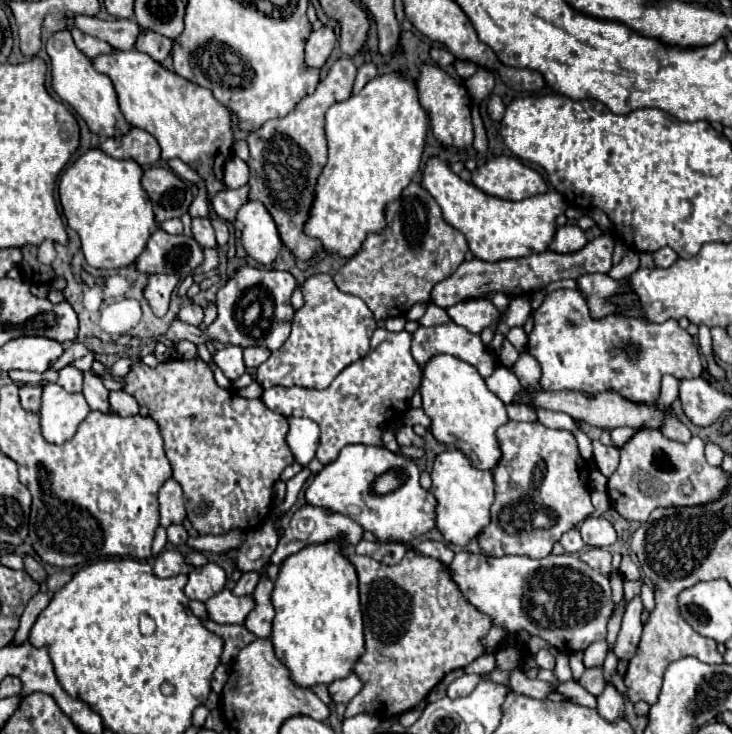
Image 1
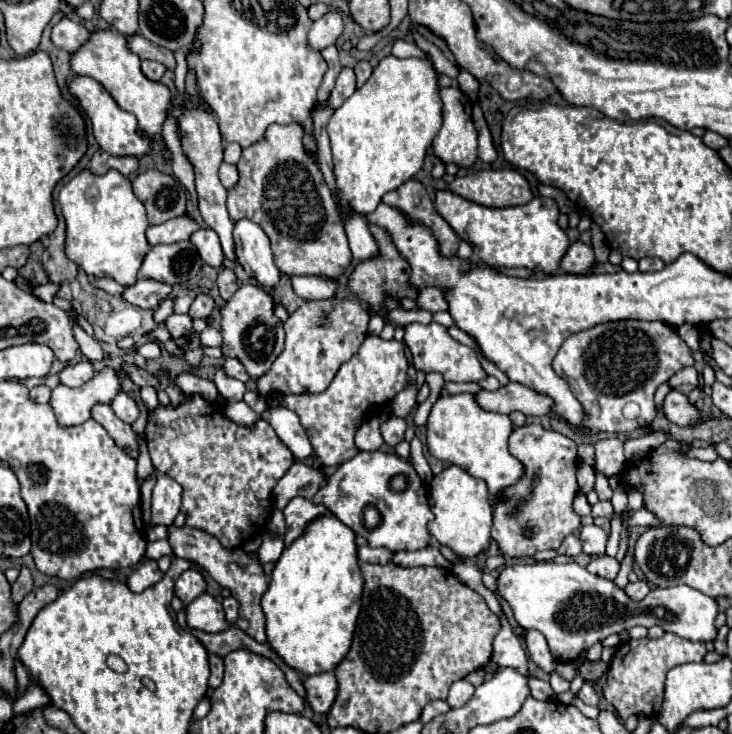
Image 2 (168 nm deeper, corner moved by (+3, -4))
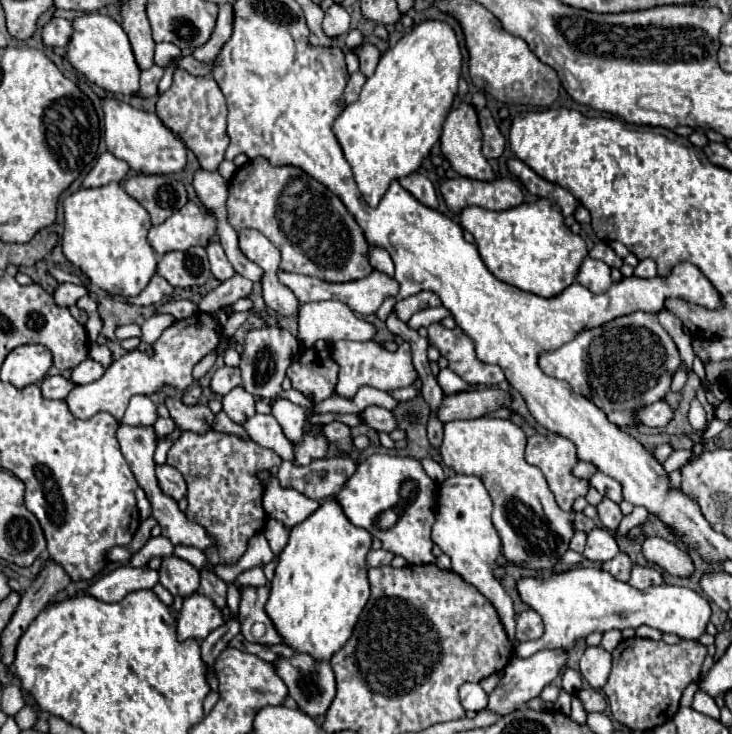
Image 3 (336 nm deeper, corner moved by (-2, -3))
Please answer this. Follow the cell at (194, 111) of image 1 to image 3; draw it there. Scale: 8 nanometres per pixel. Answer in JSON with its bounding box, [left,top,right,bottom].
[68,13,140,97]

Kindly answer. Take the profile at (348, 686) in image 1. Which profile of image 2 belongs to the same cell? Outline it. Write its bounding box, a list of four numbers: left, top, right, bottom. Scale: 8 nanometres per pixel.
[303,672,337,714]

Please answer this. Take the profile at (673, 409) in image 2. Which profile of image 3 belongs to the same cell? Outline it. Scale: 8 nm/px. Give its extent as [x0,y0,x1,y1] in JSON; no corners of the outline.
[636,399,674,427]

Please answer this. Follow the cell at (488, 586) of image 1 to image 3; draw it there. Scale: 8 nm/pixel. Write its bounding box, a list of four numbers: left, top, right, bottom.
[516,567,712,657]

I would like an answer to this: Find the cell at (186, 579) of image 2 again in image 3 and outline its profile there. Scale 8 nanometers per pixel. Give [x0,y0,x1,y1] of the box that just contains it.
[160,555,200,597]

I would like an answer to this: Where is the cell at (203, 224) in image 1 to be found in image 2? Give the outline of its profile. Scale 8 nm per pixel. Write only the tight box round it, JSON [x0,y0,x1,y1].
[191,228,225,268]

